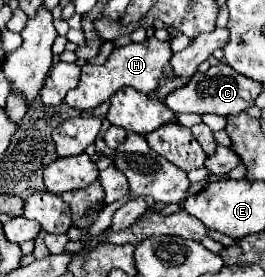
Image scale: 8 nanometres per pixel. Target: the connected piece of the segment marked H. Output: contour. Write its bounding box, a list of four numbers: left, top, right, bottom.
[66,36,172,110]

